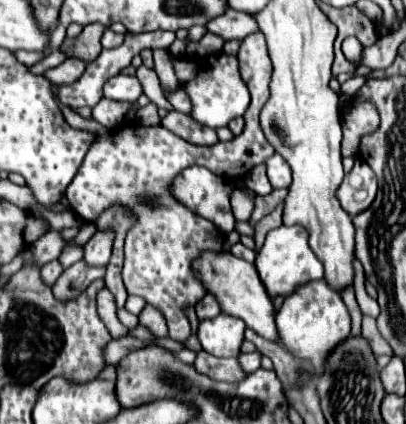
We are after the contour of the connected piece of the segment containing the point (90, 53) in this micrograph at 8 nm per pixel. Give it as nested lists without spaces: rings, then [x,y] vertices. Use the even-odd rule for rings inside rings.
[[[92,23],[88,27],[82,29],[82,33],[74,39],[74,43],[68,43],[68,37],[64,39],[60,51],[68,57],[68,59],[82,59],[84,63],[94,61],[102,47],[100,47],[100,37],[104,33],[104,25],[100,23]]]

